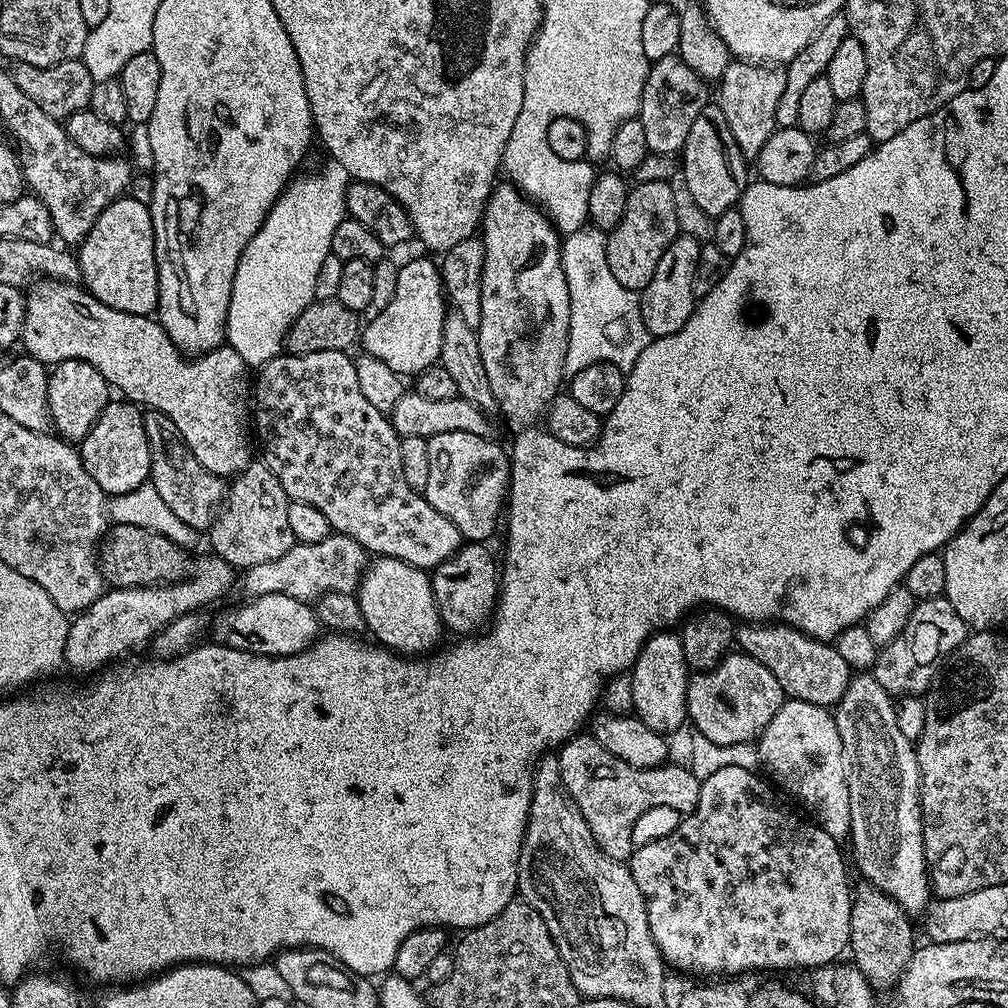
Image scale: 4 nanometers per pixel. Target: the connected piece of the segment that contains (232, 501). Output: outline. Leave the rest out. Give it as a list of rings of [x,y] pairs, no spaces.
[[[252,462],[231,477],[226,488],[226,499],[215,513],[206,535],[212,543],[211,551],[221,556],[237,570],[258,566],[258,562],[274,562],[296,543],[290,530],[289,498],[282,490],[282,482],[263,462]]]

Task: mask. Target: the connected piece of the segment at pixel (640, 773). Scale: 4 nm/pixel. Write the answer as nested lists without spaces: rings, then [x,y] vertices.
[[[577,734],[558,749],[560,773],[566,790],[574,798],[590,834],[600,849],[615,860],[631,860],[636,823],[655,808],[669,808],[687,814],[698,806],[701,781],[683,763],[665,762],[656,768],[626,766],[622,758],[614,758],[590,734]]]

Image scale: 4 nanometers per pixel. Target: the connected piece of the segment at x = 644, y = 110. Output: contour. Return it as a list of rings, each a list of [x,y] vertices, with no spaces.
[[[673,54],[655,61],[649,67],[646,86],[642,90],[642,102],[638,118],[646,126],[646,146],[651,154],[676,156],[683,153],[686,134],[694,126],[694,118],[709,103],[709,85],[679,55]]]

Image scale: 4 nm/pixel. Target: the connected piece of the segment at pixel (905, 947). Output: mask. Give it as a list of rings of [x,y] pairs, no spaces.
[[[860,882],[860,885],[858,883],[855,885],[850,910],[851,963],[868,979],[868,983],[872,985],[873,989],[891,989],[900,980],[900,975],[908,969],[908,963],[914,951],[912,924],[908,920],[911,920],[909,913],[904,912],[902,906],[898,906],[898,902],[894,902],[894,898],[890,898],[882,890],[875,888],[873,884]]]

